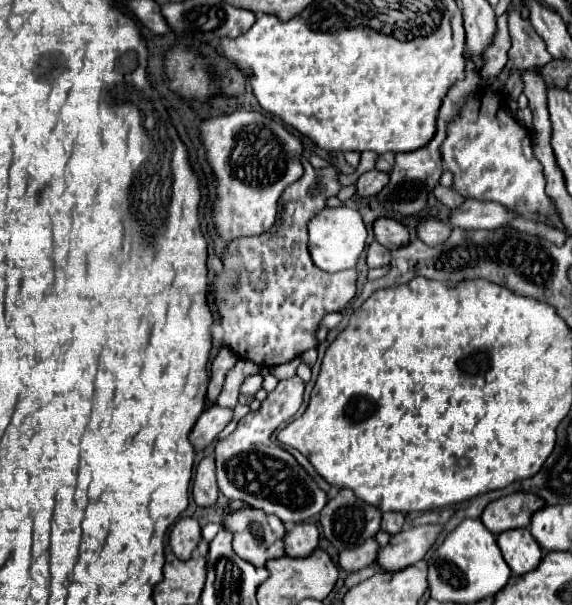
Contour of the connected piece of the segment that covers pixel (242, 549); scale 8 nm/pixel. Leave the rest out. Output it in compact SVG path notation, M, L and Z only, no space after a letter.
M245 507L239 509L235 513L229 513L225 517L225 527L233 533L233 549L235 553L249 561L251 565L257 567L265 567L265 563L269 559L279 559L285 555L285 547L283 547L283 537L285 537L285 525L279 517L275 515L267 515L261 509L253 509L253 507Z

